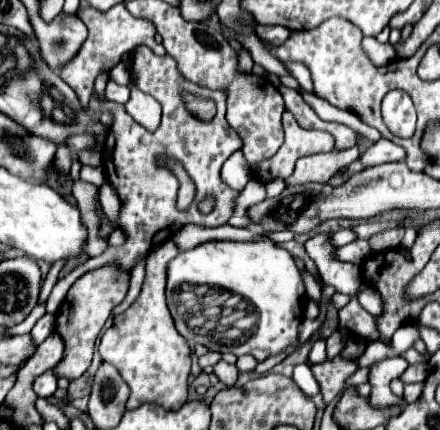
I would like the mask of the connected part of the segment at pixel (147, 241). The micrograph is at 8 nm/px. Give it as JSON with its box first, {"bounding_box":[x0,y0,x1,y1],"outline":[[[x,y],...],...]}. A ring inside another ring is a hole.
{"bounding_box":[47,45,241,313],"outline":[[[145,45],[135,47],[131,53],[131,83],[139,91],[155,97],[163,107],[163,119],[161,119],[161,125],[157,127],[155,133],[149,133],[143,125],[139,125],[125,111],[123,103],[101,99],[101,97],[97,97],[97,93],[93,93],[91,101],[89,101],[91,111],[95,111],[95,113],[107,111],[113,115],[113,123],[111,123],[109,133],[105,137],[103,165],[107,169],[105,171],[107,181],[113,183],[113,187],[117,189],[119,199],[121,199],[119,227],[125,231],[127,243],[123,247],[109,247],[101,257],[89,259],[87,263],[73,269],[67,277],[59,279],[57,285],[53,287],[49,299],[47,299],[47,313],[55,313],[61,307],[69,287],[73,285],[73,281],[79,275],[83,275],[95,267],[107,265],[107,263],[117,263],[119,267],[131,271],[131,267],[137,263],[137,259],[141,255],[149,253],[151,247],[155,247],[157,243],[167,241],[183,225],[195,223],[195,225],[205,225],[205,227],[219,227],[219,225],[227,223],[227,219],[233,215],[233,199],[237,197],[237,193],[231,191],[221,181],[219,171],[221,171],[221,165],[225,163],[225,159],[233,151],[241,149],[241,139],[239,139],[237,131],[231,129],[229,123],[225,121],[225,95],[223,95],[223,91],[207,91],[205,87],[199,87],[195,83],[187,83],[179,75],[179,71],[175,71],[175,61],[169,55],[157,57]],[[183,93],[213,99],[217,105],[217,115],[211,121],[197,119],[193,113],[187,111],[187,105],[183,101]],[[161,155],[181,161],[185,171],[189,173],[189,177],[193,179],[193,183],[197,187],[195,201],[187,211],[177,211],[177,207],[175,207],[179,181],[171,169],[157,165],[157,157],[161,157]],[[207,197],[215,197],[215,205],[209,213],[201,213],[199,203],[203,203]]]}

